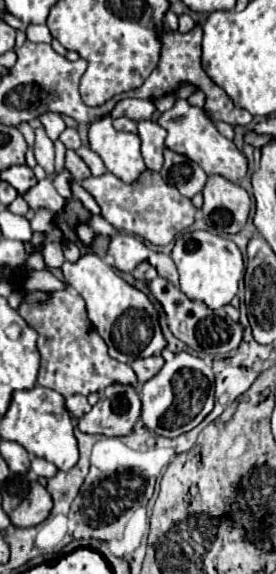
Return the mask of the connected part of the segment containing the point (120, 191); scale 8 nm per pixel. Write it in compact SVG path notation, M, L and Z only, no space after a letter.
M149 169L141 173L135 185L127 185L111 173L105 173L101 177L89 177L81 185L89 191L89 195L101 207L101 217L105 217L117 231L123 231L129 235L135 233L153 245L171 243L177 233L187 229L195 221L197 209L193 207L191 199L183 197L175 187L167 185L159 173Z

